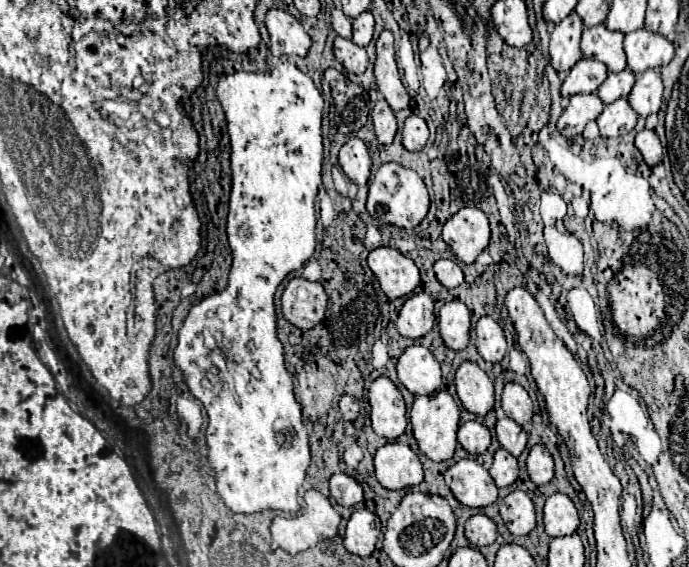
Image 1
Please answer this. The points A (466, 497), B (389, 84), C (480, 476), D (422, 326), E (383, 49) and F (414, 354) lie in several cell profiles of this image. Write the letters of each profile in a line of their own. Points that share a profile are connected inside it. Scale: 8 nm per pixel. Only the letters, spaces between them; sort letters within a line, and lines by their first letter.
A C
B E
D
F

